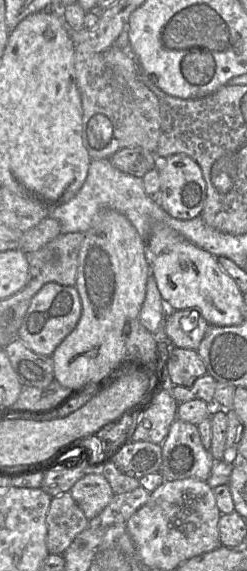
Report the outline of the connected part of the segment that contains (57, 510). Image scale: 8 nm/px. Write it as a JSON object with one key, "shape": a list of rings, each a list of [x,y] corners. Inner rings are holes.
{"shape":[[[69,492],[53,497],[46,516],[49,554],[62,553],[89,525],[89,520]]]}

